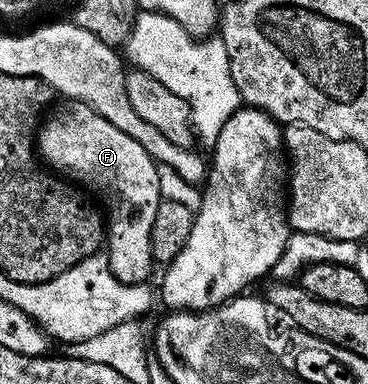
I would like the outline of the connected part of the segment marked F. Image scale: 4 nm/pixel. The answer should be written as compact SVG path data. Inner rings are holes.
M67 100L62 104L66 105L60 106L58 110L55 108L41 122L36 138L37 152L51 170L57 171L63 178L77 183L91 194L99 193L106 200L104 209L108 214L108 220L105 222L105 240L108 242L112 275L126 285L149 282L150 272L156 269L152 255L152 223L156 220L156 207L164 199L162 181L158 178L160 166L152 159L152 155L148 155L148 151L144 151L144 147L140 147L140 143L136 143L136 139L124 135L124 131L119 131L112 123L108 123L108 119L104 119L104 115L100 115L92 107L88 107L82 101Z

